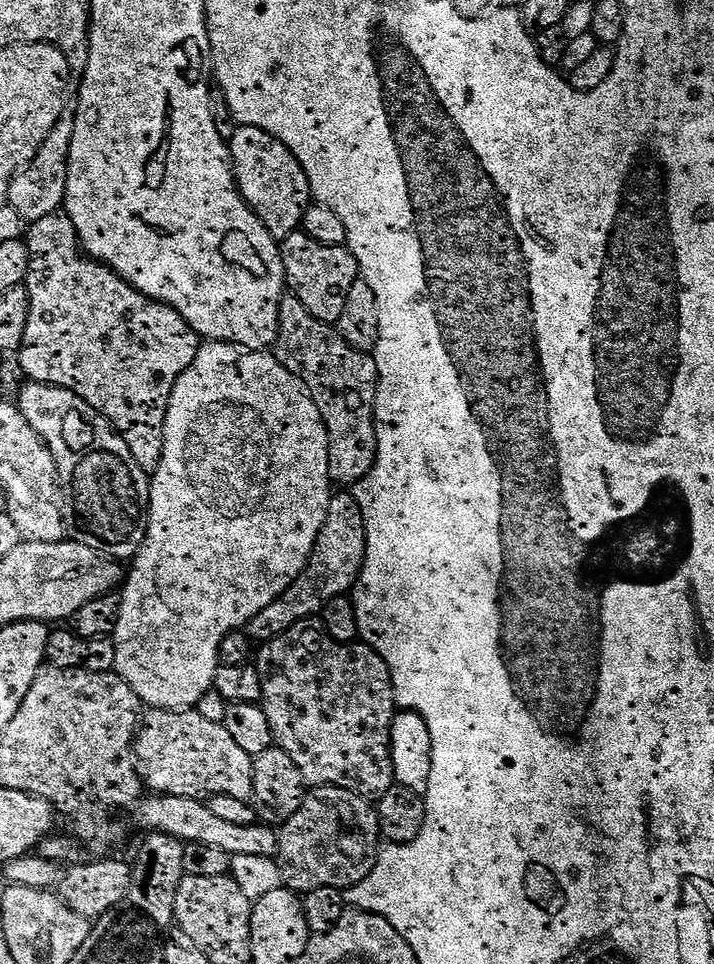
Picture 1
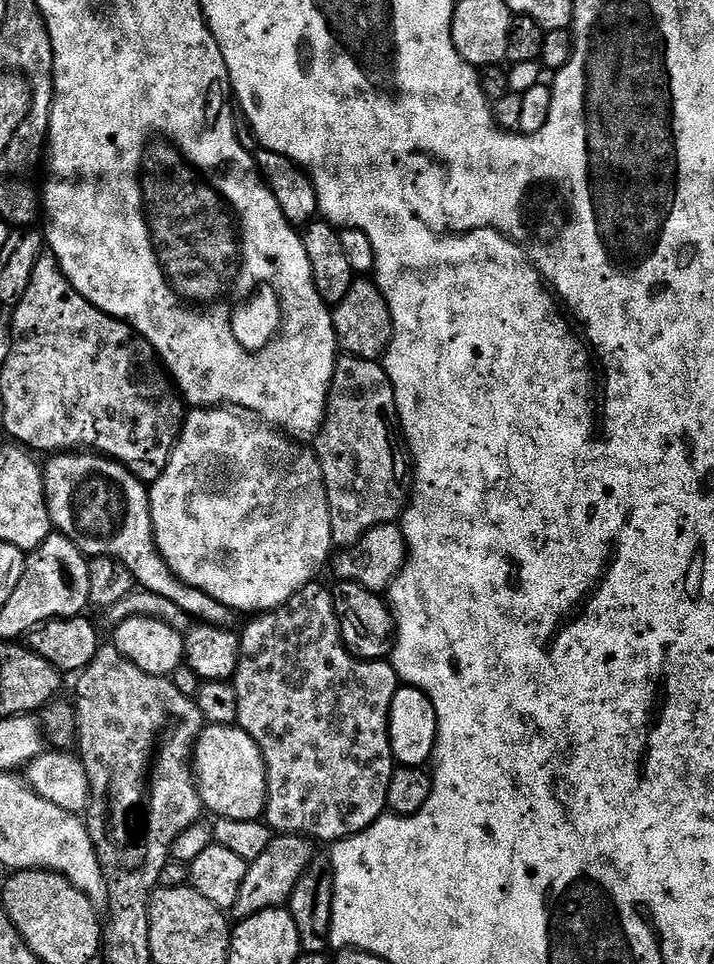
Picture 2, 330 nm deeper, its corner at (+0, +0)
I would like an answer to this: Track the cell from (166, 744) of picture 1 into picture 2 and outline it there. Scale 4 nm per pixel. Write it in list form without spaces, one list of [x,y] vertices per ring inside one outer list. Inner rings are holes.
[[[101,646],[96,651],[96,656],[93,658],[91,664],[79,673],[78,679],[80,680],[74,688],[74,698],[82,698],[82,702],[74,702],[74,717],[75,723],[78,725],[78,755],[83,760],[86,766],[86,774],[88,775],[88,781],[90,782],[90,790],[92,791],[92,798],[90,801],[93,809],[97,808],[96,817],[90,820],[90,831],[92,834],[92,843],[96,846],[96,853],[98,854],[98,862],[102,866],[104,871],[104,880],[108,883],[108,903],[106,905],[106,911],[112,915],[112,936],[116,940],[120,940],[124,936],[124,932],[140,932],[140,934],[147,933],[148,931],[148,902],[150,897],[146,894],[134,894],[138,890],[132,890],[130,886],[130,876],[134,874],[140,874],[140,872],[146,872],[146,866],[148,866],[148,842],[150,842],[150,826],[152,826],[152,802],[154,802],[154,788],[156,788],[156,796],[158,796],[158,784],[162,780],[168,780],[168,778],[156,778],[158,774],[158,768],[164,764],[164,766],[190,766],[190,760],[178,760],[178,762],[162,762],[164,758],[164,752],[166,748],[170,748],[168,744],[174,742],[174,736],[184,730],[184,726],[190,726],[190,722],[196,722],[198,713],[200,713],[200,707],[196,704],[195,699],[186,694],[182,694],[182,690],[178,690],[178,686],[174,686],[171,679],[155,676],[149,672],[144,672],[138,666],[134,666],[134,662],[127,660],[120,651],[114,646]]]

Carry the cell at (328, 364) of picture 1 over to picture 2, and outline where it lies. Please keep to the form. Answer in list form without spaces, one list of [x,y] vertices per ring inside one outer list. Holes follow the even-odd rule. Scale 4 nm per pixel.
[[[347,354],[337,359],[332,389],[328,395],[328,416],[318,433],[319,440],[320,445],[315,445],[314,451],[322,466],[332,519],[332,542],[337,549],[353,548],[370,530],[383,524],[395,524],[403,517],[412,494],[414,465],[412,453],[408,451],[408,441],[404,439],[404,428],[400,425],[394,386],[383,363]]]

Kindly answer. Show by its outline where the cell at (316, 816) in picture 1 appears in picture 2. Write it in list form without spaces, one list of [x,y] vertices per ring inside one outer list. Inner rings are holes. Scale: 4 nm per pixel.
[[[273,835],[270,846],[266,846],[265,852],[257,860],[249,863],[248,873],[242,882],[242,890],[238,892],[238,902],[234,902],[234,906],[230,909],[231,919],[239,922],[267,908],[287,905],[294,886],[314,859],[312,847],[314,847],[313,841],[307,836]]]

